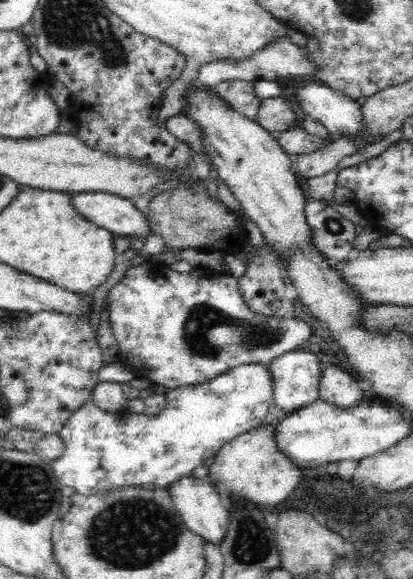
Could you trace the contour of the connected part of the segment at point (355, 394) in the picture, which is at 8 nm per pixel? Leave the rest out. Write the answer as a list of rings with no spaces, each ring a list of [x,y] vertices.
[[[329,364],[319,380],[319,399],[341,408],[353,408],[361,402],[363,392],[353,374]]]

